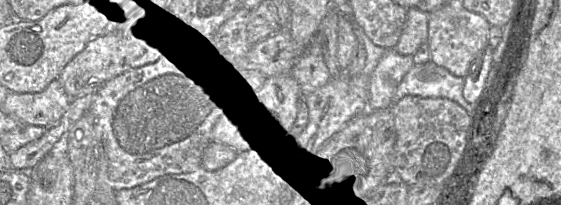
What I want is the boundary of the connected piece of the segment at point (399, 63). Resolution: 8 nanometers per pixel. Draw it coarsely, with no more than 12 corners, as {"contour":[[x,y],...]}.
{"contour":[[387,49],[371,74],[368,111],[390,108],[411,55]]}

